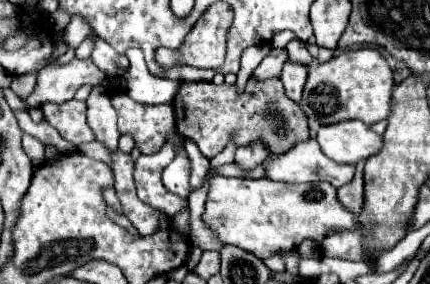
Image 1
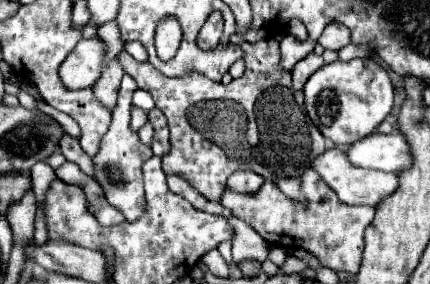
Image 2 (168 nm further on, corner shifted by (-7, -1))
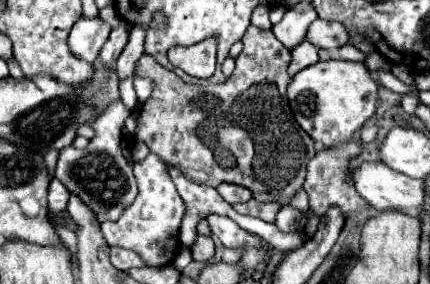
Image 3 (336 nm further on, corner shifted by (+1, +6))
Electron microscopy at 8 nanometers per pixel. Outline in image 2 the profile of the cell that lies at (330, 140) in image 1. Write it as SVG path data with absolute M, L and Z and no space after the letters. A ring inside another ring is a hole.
M400 132L370 134L348 148L352 164L362 168L376 168L382 172L404 172L412 166L414 158L406 138Z

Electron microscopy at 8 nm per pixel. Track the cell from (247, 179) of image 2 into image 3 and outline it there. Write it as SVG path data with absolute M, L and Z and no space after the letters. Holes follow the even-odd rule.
M220 183L220 185L218 185L218 191L220 191L220 195L222 195L230 205L234 205L234 203L244 203L244 201L248 201L248 199L252 197L250 189L242 187L242 185L234 185L234 183Z

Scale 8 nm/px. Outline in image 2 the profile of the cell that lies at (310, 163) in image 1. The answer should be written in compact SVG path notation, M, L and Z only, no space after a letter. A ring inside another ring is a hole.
M330 148L324 154L320 154L312 168L324 178L324 182L338 194L338 198L344 204L366 204L376 208L384 198L388 198L392 192L396 192L398 188L398 176L390 174L390 172L380 172L380 170L368 170L368 168L360 168L354 166L344 148Z

